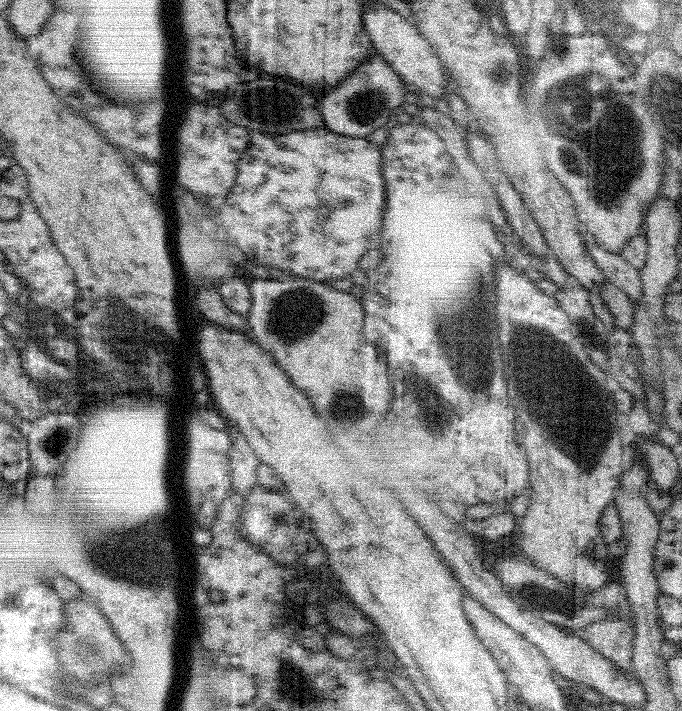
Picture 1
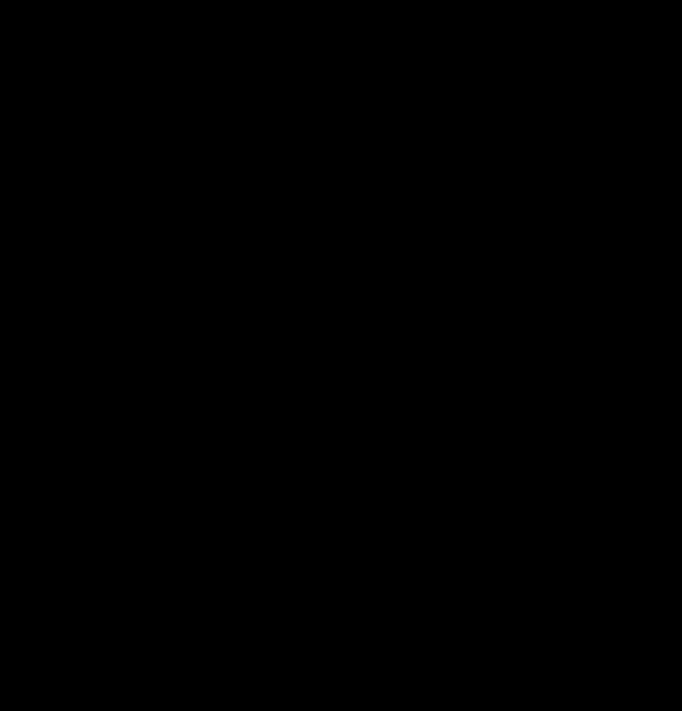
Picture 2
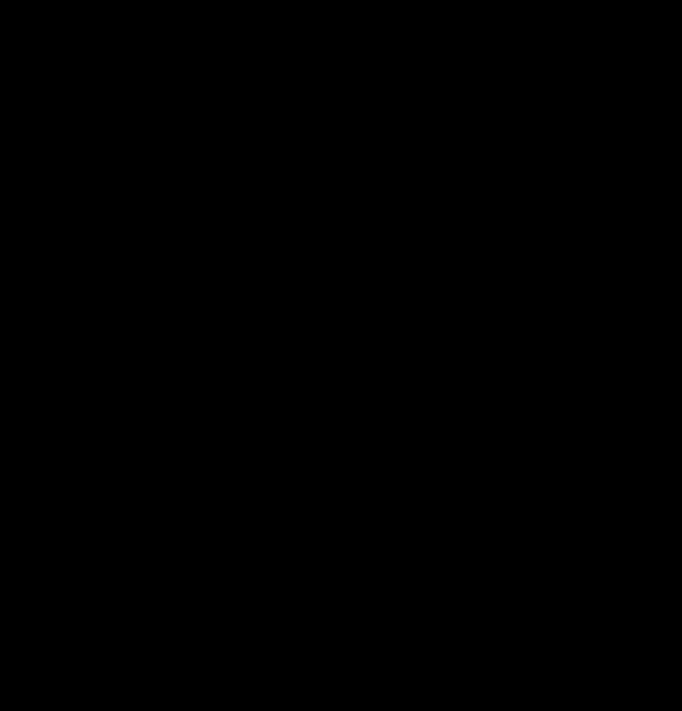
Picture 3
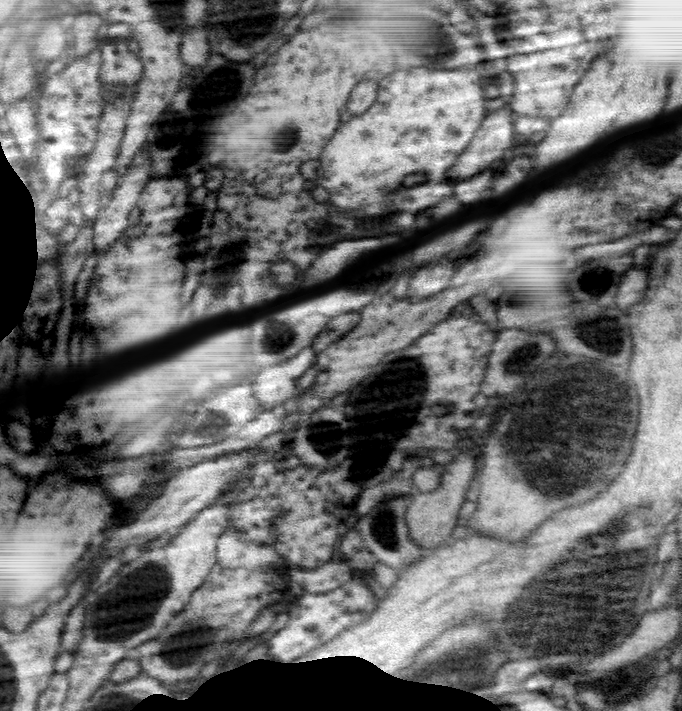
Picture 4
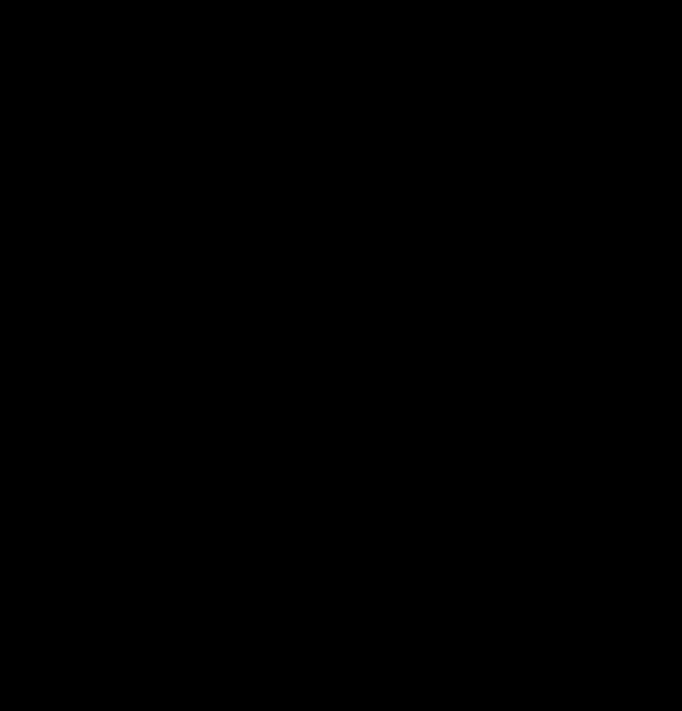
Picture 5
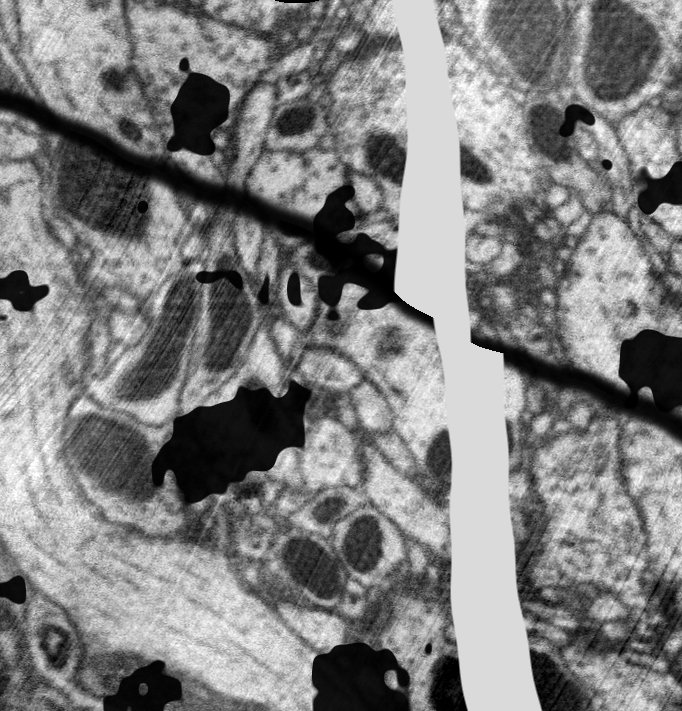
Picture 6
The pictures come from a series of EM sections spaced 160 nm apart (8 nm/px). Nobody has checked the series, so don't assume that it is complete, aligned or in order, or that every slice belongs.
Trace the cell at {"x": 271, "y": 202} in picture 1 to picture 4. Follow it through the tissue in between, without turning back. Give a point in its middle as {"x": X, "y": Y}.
{"x": 361, "y": 166}

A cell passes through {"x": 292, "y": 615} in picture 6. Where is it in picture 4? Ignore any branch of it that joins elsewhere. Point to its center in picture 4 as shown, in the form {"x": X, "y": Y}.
{"x": 429, "y": 519}

